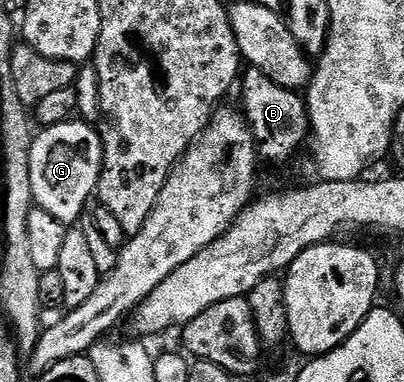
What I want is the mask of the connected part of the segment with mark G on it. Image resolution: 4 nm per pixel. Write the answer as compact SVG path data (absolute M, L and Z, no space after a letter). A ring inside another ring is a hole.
M69 121L43 128L32 140L32 202L35 206L46 209L46 213L50 213L50 217L54 217L59 223L79 224L85 214L84 206L87 205L88 198L97 194L98 171L95 166L92 168L92 135L94 139L94 127L91 122Z

